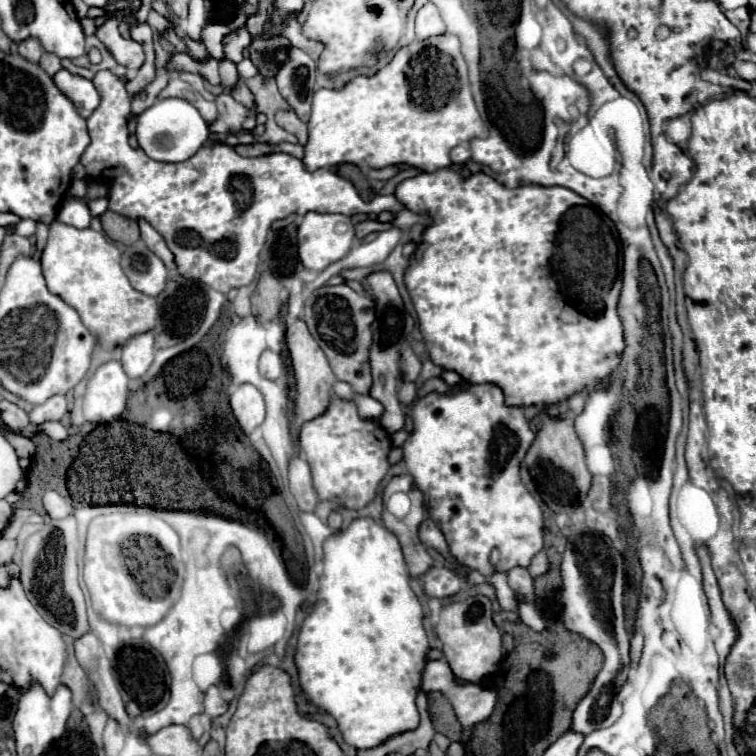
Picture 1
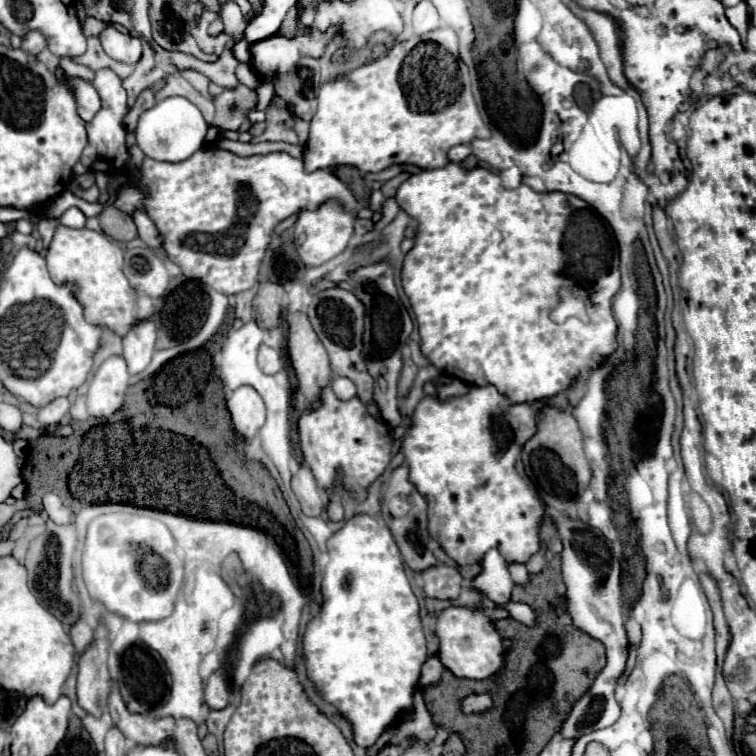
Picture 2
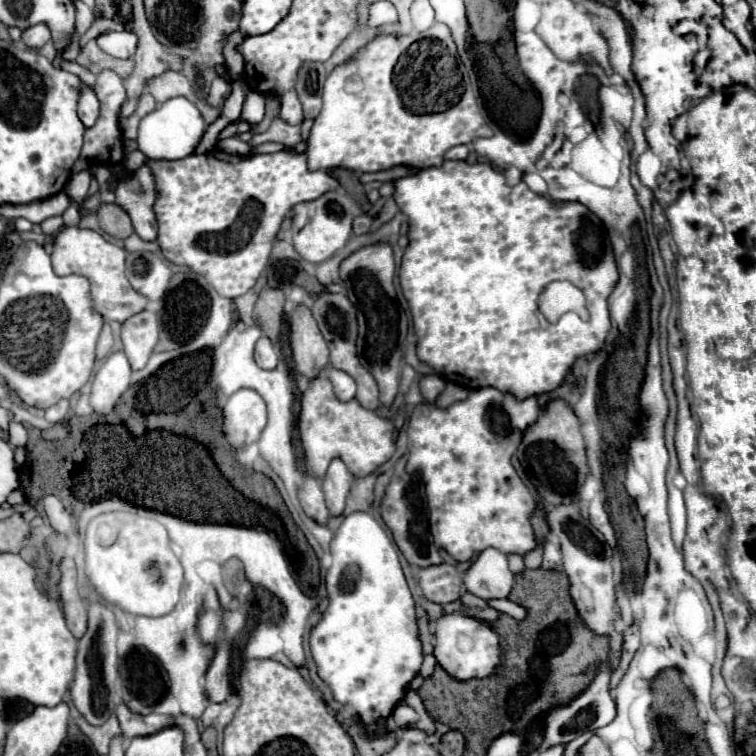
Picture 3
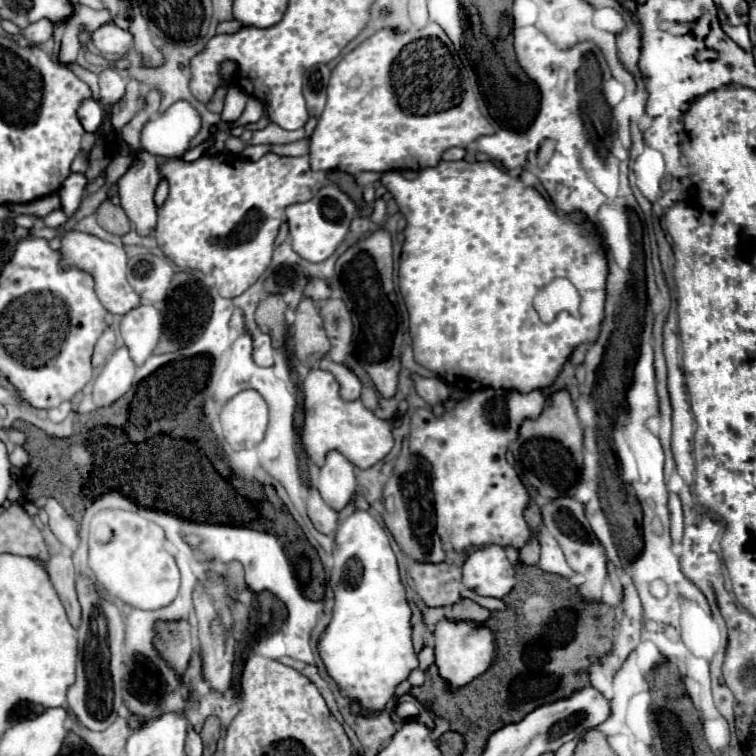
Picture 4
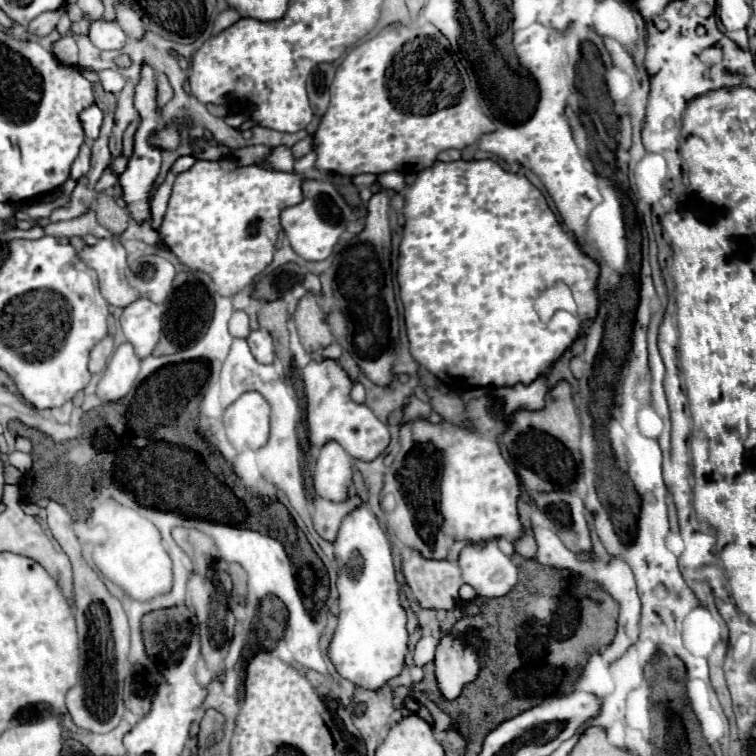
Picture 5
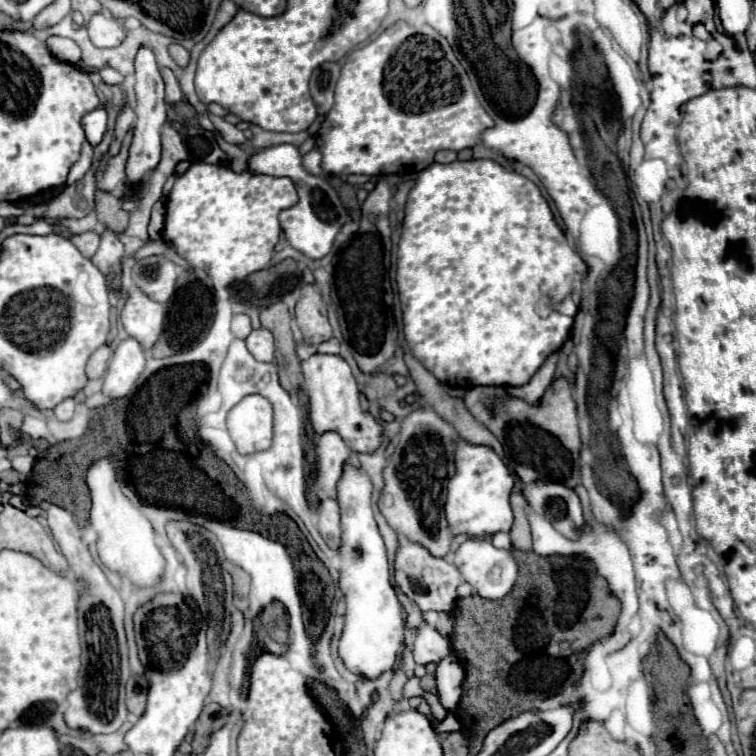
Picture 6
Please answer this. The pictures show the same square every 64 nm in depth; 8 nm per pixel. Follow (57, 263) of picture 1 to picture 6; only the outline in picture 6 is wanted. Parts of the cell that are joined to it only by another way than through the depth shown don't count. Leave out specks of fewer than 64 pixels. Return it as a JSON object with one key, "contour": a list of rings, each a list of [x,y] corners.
{"contour":[[[106,228],[100,234],[100,248],[94,254],[92,262],[100,268],[100,272],[104,272],[104,276],[108,280],[112,280],[112,284],[116,288],[120,286],[118,274],[120,274],[120,266],[122,266],[122,254],[124,254],[124,248],[122,248],[118,234],[112,232],[110,228]]]}

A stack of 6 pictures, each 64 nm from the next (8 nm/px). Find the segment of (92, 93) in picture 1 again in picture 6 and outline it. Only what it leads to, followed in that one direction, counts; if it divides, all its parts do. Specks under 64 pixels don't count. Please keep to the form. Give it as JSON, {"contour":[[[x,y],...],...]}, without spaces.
{"contour":[[[96,108],[92,112],[88,112],[82,118],[82,126],[86,132],[86,138],[92,146],[98,146],[106,134],[106,126],[108,126],[108,114],[104,108]]]}

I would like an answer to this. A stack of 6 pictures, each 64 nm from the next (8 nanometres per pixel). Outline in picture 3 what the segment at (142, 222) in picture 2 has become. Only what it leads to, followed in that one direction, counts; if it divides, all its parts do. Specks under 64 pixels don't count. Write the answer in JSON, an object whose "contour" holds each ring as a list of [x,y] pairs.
{"contour":[[[146,160],[136,172],[120,180],[116,188],[116,202],[128,212],[134,230],[142,240],[154,240],[158,232],[154,200],[156,180],[150,170],[150,160]]]}

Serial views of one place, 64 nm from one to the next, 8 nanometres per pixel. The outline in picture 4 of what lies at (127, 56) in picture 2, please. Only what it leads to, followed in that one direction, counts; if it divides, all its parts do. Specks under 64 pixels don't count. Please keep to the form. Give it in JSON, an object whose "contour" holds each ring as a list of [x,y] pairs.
{"contour":[[[114,22],[102,24],[90,34],[94,46],[104,54],[118,54],[124,56],[132,48],[132,36],[118,28]]]}

